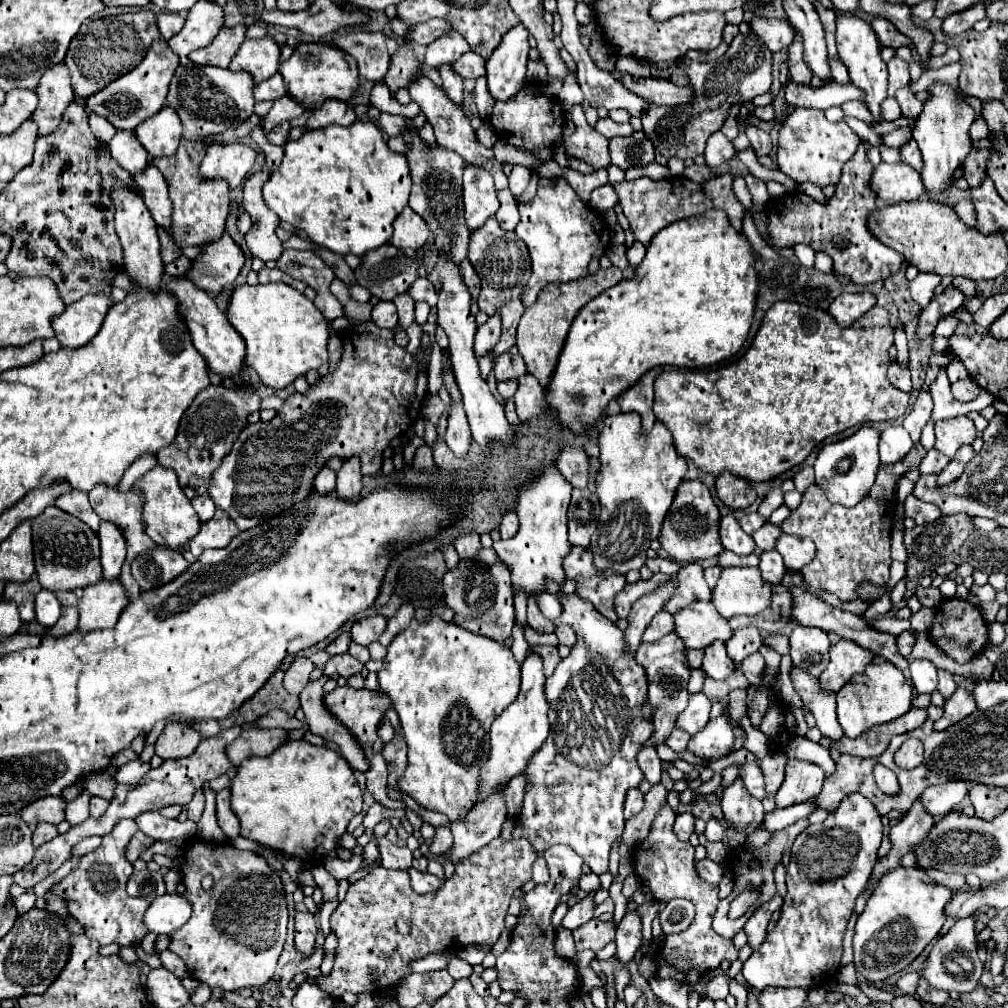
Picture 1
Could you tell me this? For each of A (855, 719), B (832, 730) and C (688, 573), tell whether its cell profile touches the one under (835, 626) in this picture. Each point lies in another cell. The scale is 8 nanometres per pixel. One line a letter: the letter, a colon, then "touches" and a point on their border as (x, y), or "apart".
A: touches (898, 669)
B: apart
C: apart

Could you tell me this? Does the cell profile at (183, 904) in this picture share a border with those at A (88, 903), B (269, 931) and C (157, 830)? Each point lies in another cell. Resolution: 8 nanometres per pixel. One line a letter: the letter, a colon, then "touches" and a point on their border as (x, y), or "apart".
A: touches (143, 918)
B: touches (190, 916)
C: apart

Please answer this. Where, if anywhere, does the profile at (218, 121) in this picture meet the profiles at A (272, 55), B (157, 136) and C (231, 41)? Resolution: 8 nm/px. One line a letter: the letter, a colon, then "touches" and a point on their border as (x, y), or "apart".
A: touches (244, 71)
B: touches (178, 117)
C: touches (206, 64)

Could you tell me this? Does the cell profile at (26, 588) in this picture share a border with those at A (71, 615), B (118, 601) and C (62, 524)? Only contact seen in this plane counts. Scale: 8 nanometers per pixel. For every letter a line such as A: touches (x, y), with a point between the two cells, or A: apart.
A: apart
B: apart
C: touches (38, 582)

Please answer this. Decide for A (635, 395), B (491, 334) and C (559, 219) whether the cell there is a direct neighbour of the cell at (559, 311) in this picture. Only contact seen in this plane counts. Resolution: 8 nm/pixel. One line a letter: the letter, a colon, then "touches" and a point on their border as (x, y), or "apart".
A: apart
B: apart
C: touches (553, 283)

